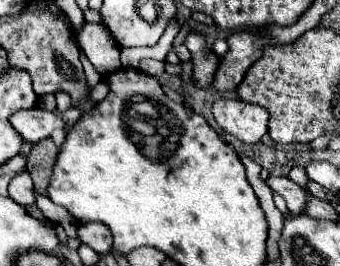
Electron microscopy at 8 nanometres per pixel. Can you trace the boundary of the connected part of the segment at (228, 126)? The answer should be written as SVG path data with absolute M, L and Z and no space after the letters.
M222 98L214 102L212 112L218 126L242 142L260 142L268 132L268 112L258 104Z

